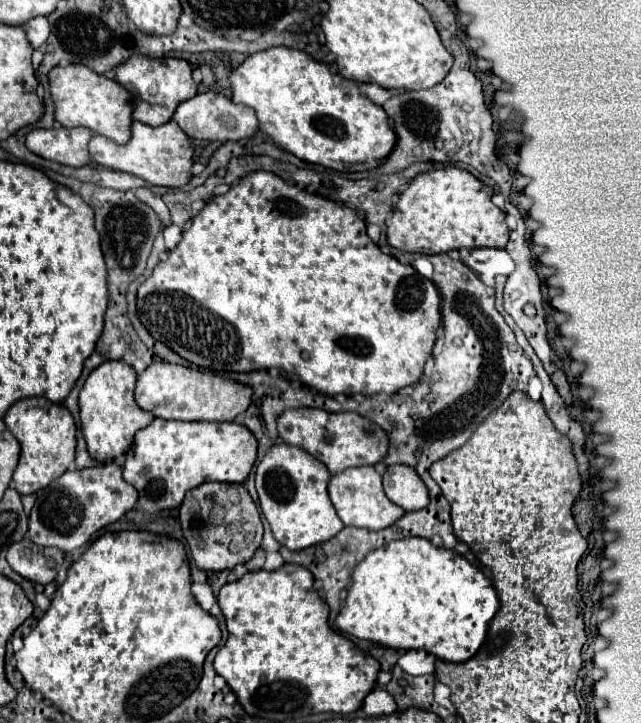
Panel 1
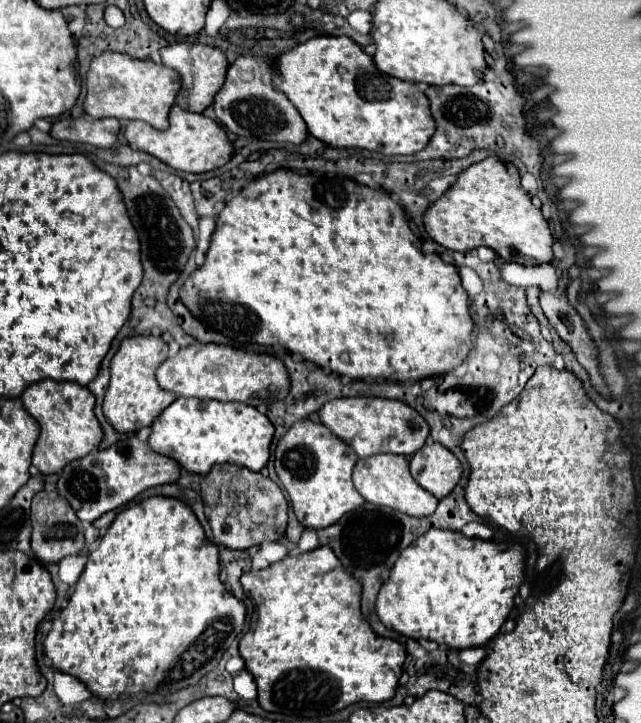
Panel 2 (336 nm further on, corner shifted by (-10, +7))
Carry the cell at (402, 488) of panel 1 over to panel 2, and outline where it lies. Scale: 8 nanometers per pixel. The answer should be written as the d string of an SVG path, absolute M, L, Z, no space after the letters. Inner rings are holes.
M427 443L411 457L411 475L423 489L443 499L459 483L463 465L441 443Z

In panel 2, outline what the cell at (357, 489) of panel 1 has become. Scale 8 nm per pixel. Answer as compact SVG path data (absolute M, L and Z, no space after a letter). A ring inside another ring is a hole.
M379 453L379 455L371 455L367 459L359 459L355 465L355 471L353 471L353 483L355 483L355 489L365 497L365 501L397 509L411 517L431 515L439 503L429 491L425 491L421 485L417 485L417 481L411 477L409 461L401 455Z

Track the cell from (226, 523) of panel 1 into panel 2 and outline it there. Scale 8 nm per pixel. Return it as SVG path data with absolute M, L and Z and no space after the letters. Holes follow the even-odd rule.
M231 463L215 465L201 481L201 497L215 543L229 549L249 549L265 541L279 541L285 535L289 503L279 485L261 473Z

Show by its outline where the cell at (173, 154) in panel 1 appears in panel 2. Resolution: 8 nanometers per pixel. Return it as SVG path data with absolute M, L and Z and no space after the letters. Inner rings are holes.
M173 105L169 113L169 121L171 125L167 131L157 131L149 123L143 123L143 121L129 121L125 127L125 137L131 147L141 149L149 155L155 155L157 159L161 159L173 169L181 169L189 173L213 171L217 167L223 167L233 157L233 145L225 129L211 117L205 117L203 113L183 111L181 107Z

